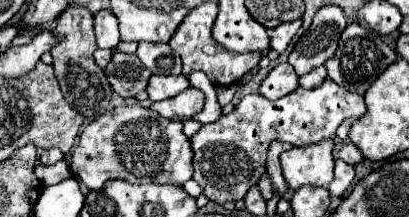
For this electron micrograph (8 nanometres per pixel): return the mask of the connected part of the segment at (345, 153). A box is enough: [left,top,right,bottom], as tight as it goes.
[334,144,364,166]

